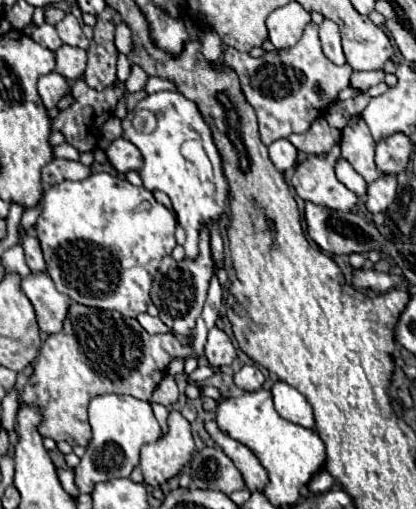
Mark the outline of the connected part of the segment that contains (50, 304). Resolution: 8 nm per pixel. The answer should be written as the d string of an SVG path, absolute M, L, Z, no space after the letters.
M29 273L21 279L21 291L31 301L39 329L43 333L57 333L69 309L69 297L59 293L47 273Z

